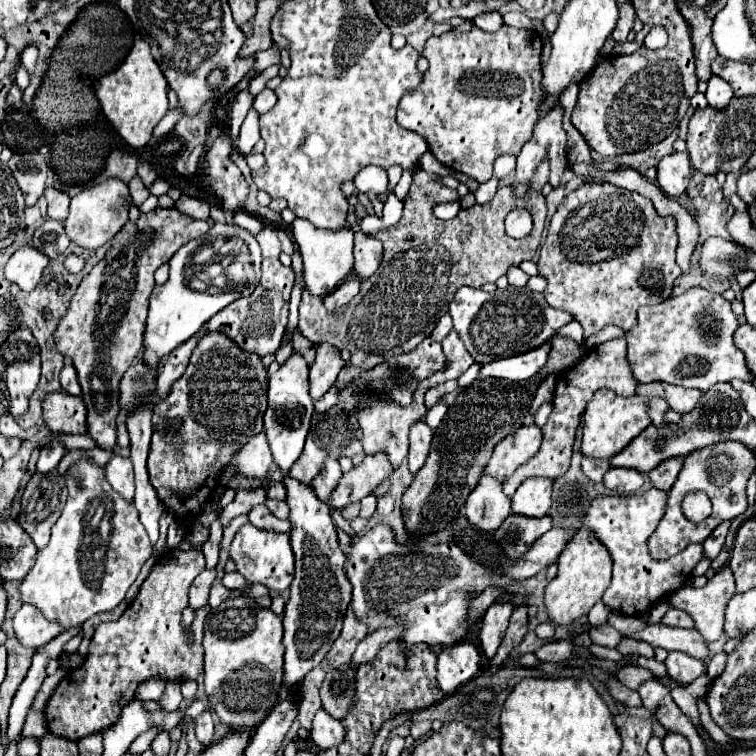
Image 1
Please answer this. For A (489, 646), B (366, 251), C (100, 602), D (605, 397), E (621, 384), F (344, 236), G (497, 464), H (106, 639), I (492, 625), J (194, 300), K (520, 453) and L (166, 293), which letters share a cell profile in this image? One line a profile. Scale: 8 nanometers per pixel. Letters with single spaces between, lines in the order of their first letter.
A I
B
C
D
E
F
G K
H
J L

